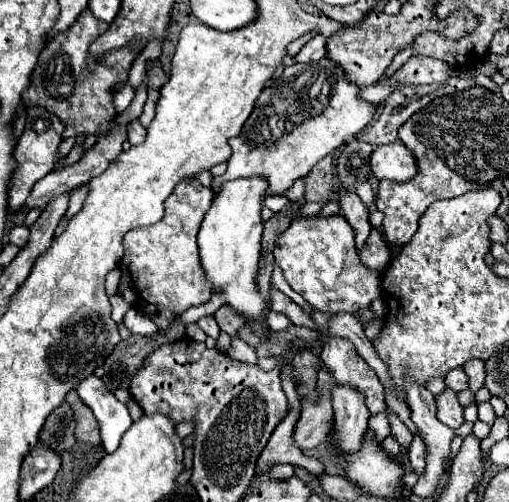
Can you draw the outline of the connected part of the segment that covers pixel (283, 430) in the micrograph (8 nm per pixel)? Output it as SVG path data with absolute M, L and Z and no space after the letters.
M289 410L285 414L285 418L279 422L277 430L271 434L265 450L261 452L259 460L257 460L257 470L265 470L271 468L275 464L297 464L303 466L307 470L307 458L303 456L301 450L297 450L297 446L293 446L293 426L297 424L297 418L301 414L295 410Z

